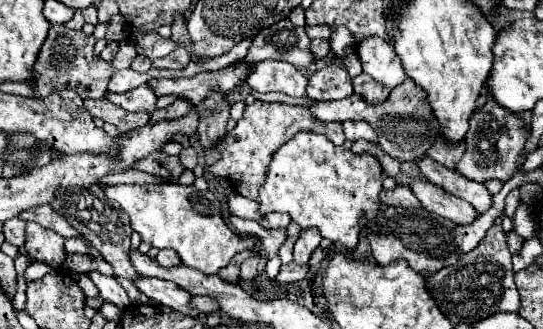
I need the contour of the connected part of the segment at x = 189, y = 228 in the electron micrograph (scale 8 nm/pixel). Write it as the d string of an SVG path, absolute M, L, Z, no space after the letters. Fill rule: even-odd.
M160 183L160 185L112 185L104 189L106 197L118 201L120 207L128 213L132 221L132 229L140 233L142 241L150 243L152 247L170 247L178 253L186 267L198 269L204 275L216 275L222 267L230 263L230 259L244 251L252 249L252 239L240 239L236 233L222 219L220 201L214 197L212 191L198 191L194 185L180 185L180 183Z

